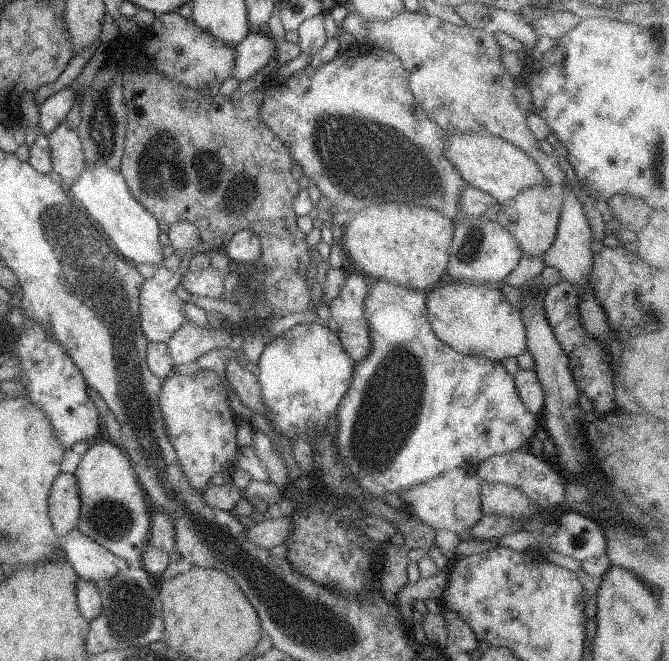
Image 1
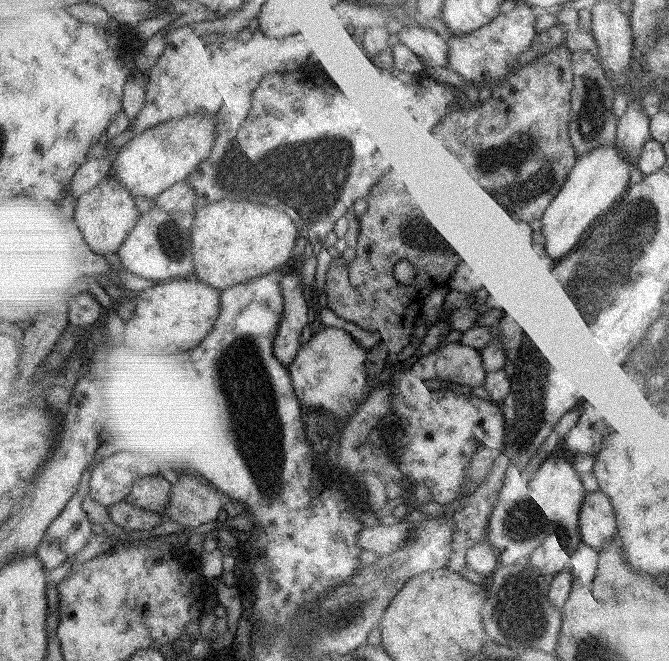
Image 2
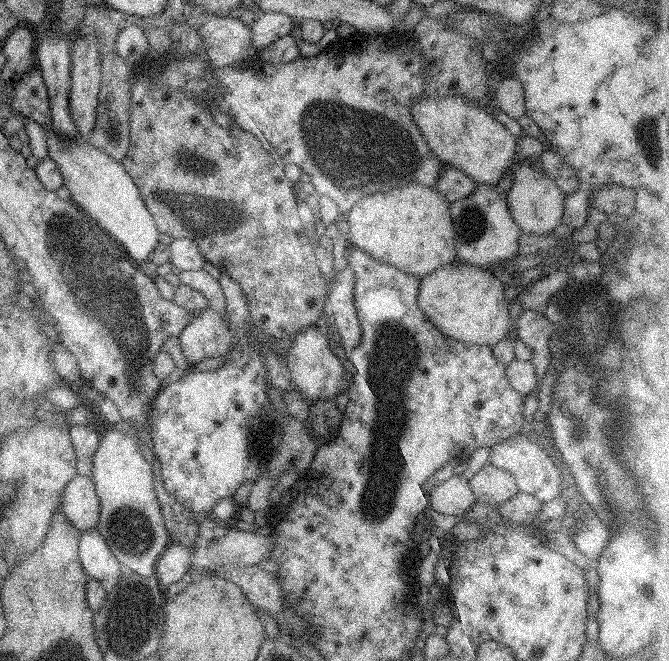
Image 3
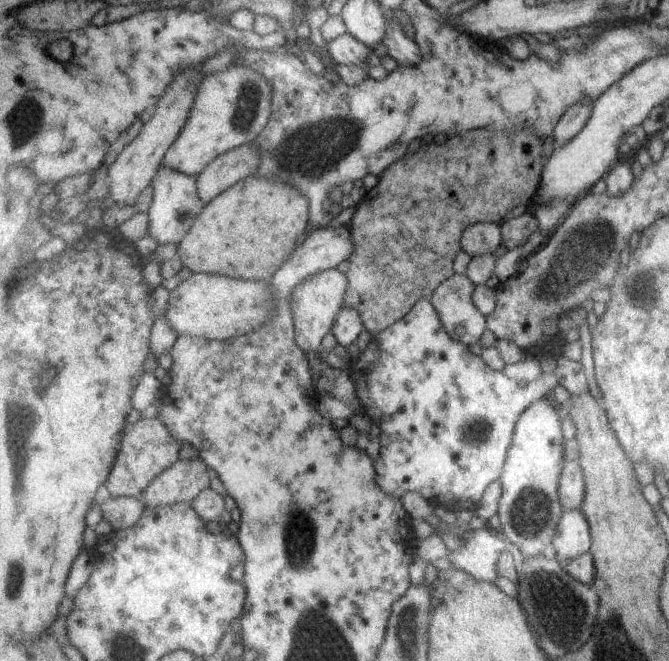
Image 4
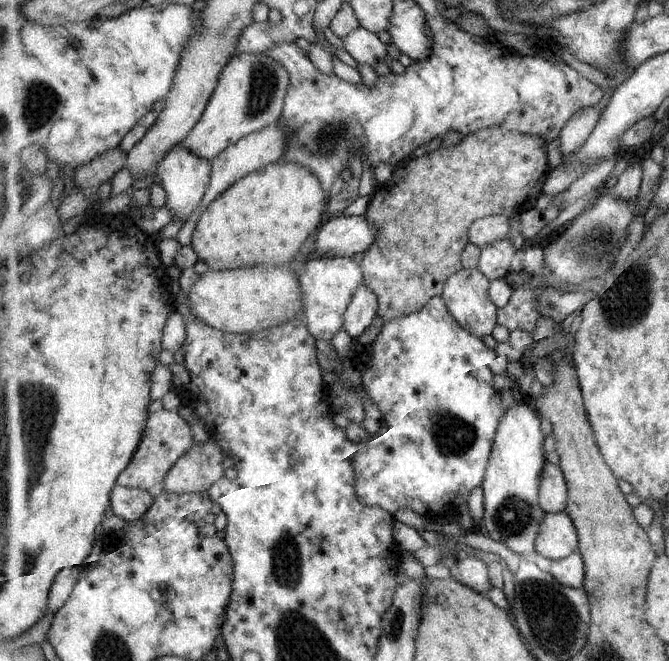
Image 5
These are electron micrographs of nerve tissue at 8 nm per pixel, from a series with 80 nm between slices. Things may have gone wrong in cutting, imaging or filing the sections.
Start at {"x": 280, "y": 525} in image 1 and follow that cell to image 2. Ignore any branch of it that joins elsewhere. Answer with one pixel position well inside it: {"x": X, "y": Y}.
{"x": 382, "y": 541}

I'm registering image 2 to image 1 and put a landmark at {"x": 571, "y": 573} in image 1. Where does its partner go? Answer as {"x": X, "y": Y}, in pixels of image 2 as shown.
{"x": 76, "y": 571}

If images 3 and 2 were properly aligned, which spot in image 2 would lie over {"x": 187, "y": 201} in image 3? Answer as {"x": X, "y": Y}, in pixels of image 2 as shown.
{"x": 515, "y": 187}

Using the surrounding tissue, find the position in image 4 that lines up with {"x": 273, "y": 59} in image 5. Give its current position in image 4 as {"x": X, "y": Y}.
{"x": 259, "y": 66}

